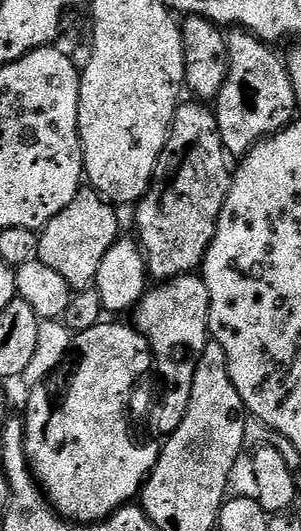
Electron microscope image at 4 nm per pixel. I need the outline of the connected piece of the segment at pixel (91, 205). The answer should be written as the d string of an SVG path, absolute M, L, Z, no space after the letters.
M82 190L51 222L40 229L39 250L37 259L43 261L51 270L57 271L67 286L74 292L82 292L94 287L97 283L99 265L111 246L117 243L121 224L117 221L118 209L112 203L106 202L98 193L92 190Z

